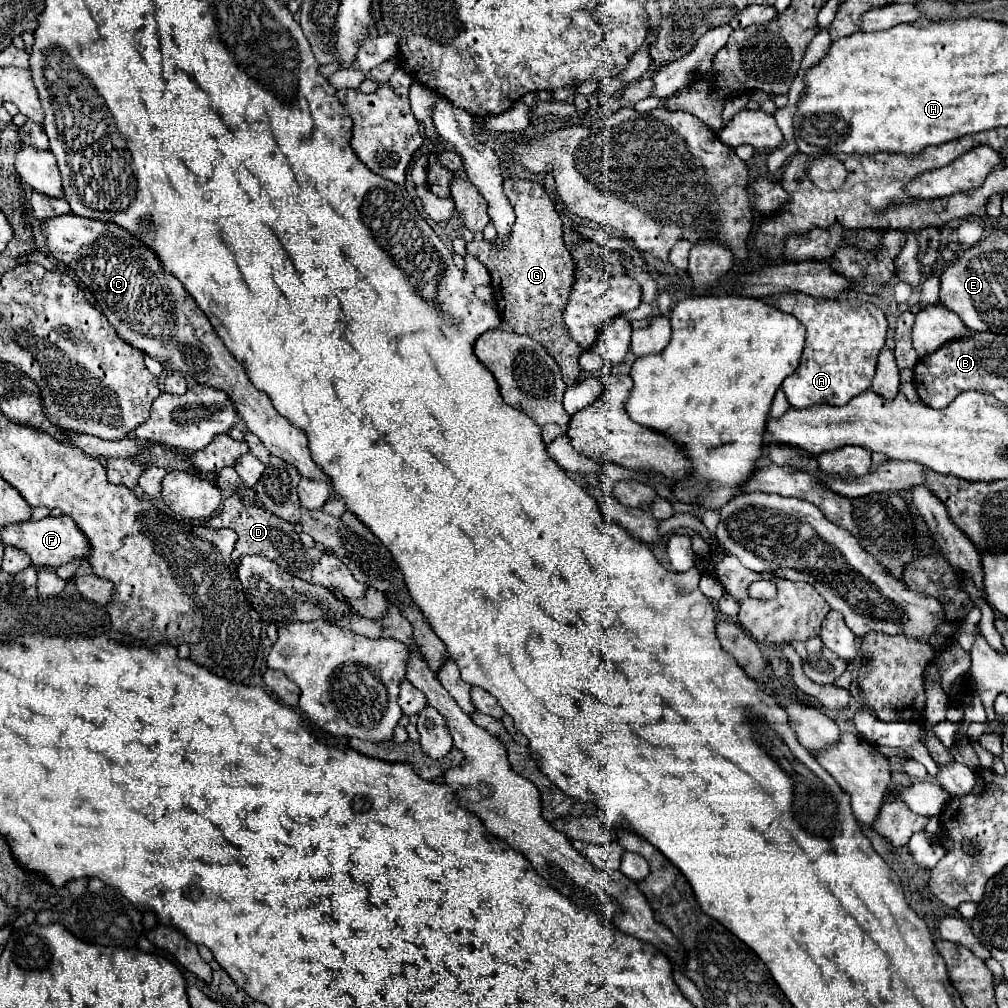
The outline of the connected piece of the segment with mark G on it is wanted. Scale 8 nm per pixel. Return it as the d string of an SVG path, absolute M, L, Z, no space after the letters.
M506 178L504 180L504 192L510 198L510 204L516 212L516 222L514 222L514 232L510 236L510 244L506 244L506 248L502 248L502 252L498 252L494 248L494 242L488 240L472 240L468 242L466 250L476 256L490 272L492 276L492 288L494 288L494 300L498 306L498 314L502 318L502 322L516 334L526 334L530 338L534 338L536 342L540 342L548 354L558 362L560 370L562 370L562 378L566 386L574 386L582 374L580 368L580 354L582 348L578 348L578 344L574 344L574 340L570 340L566 326L562 324L562 310L566 306L572 282L574 282L574 264L570 258L570 252L564 246L562 240L562 220L554 208L554 202L548 198L548 194L544 192L544 186L540 182L532 182L532 180L522 180L522 178Z

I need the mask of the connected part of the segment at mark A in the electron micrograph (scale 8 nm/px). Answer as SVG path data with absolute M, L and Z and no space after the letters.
M802 292L780 296L774 308L796 316L806 328L800 366L782 382L782 390L792 408L810 408L814 404L844 406L870 388L876 360L886 344L888 332L888 320L880 308L858 300L814 300L812 296L802 296Z

